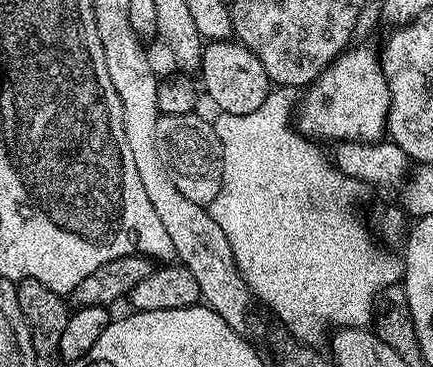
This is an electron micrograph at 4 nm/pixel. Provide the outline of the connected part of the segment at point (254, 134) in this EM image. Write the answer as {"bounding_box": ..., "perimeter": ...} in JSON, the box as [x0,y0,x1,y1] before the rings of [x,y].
{"bounding_box":[208,86,404,345],"perimeter":[[[275,86],[260,109],[239,115],[219,114],[213,120],[222,142],[222,188],[208,204],[208,210],[212,221],[224,229],[224,237],[232,245],[234,260],[250,286],[251,296],[271,307],[278,314],[277,322],[295,339],[318,345],[322,334],[324,339],[331,328],[369,328],[378,294],[403,278],[404,263],[399,256],[397,259],[389,255],[386,252],[389,250],[376,242],[372,231],[370,236],[369,229],[354,212],[360,190],[358,180],[334,166],[317,142],[295,130],[291,108],[289,111],[286,107],[273,107],[273,103],[294,105],[299,99],[295,88]]]}

